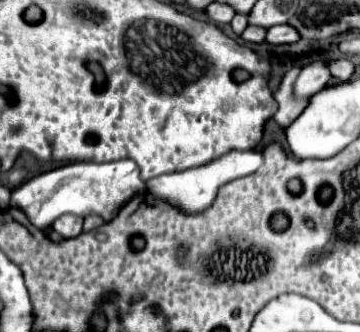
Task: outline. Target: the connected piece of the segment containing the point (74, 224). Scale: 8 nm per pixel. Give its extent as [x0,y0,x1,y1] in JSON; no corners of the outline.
[53,214,83,238]

